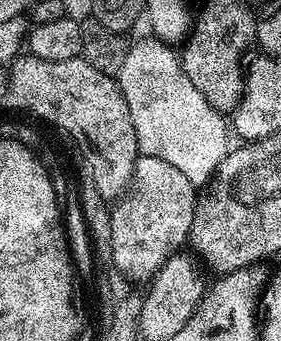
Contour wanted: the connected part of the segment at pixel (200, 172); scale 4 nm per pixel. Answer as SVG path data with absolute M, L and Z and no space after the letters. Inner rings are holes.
M153 35L129 46L116 80L126 97L140 155L161 158L178 169L193 187L203 188L228 155L227 118L191 84L179 54Z

